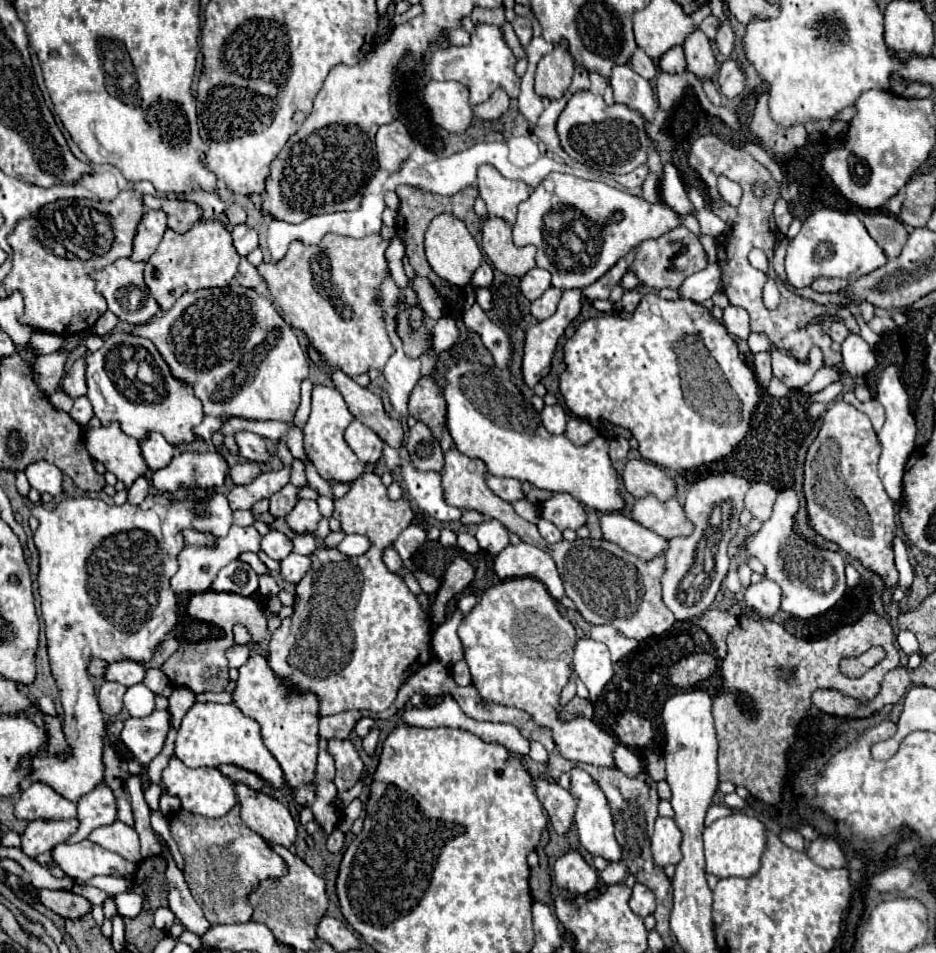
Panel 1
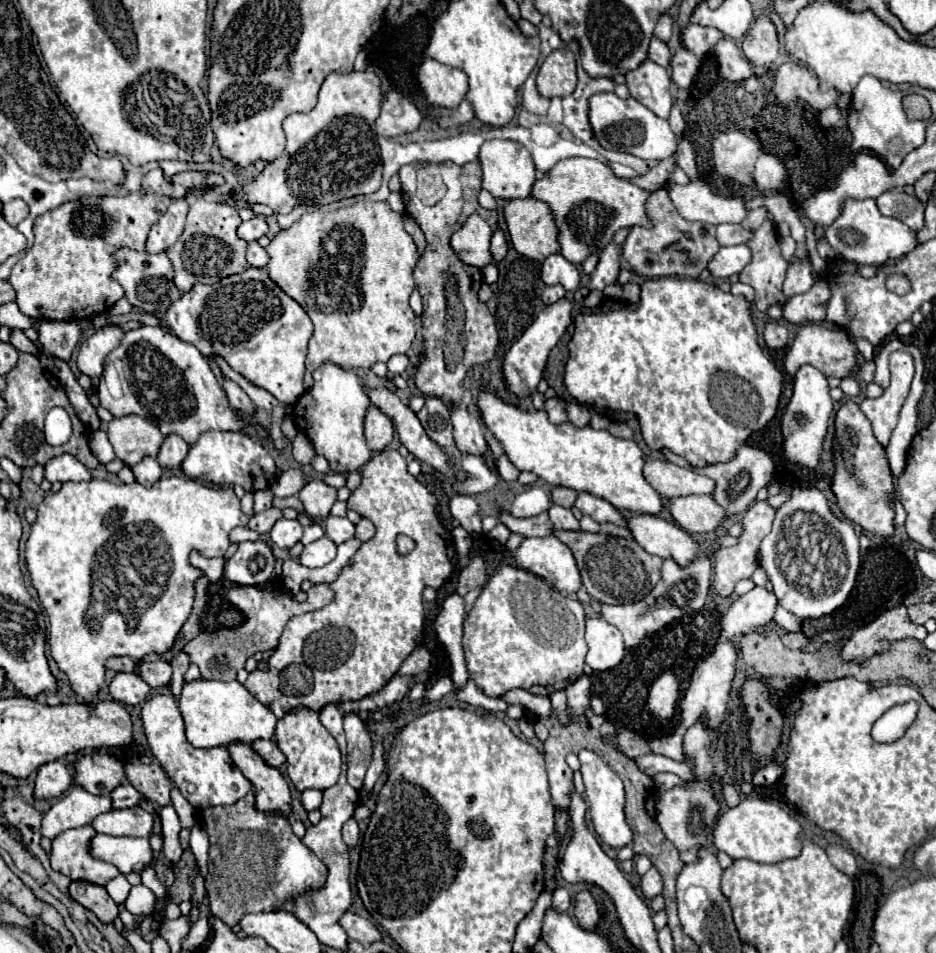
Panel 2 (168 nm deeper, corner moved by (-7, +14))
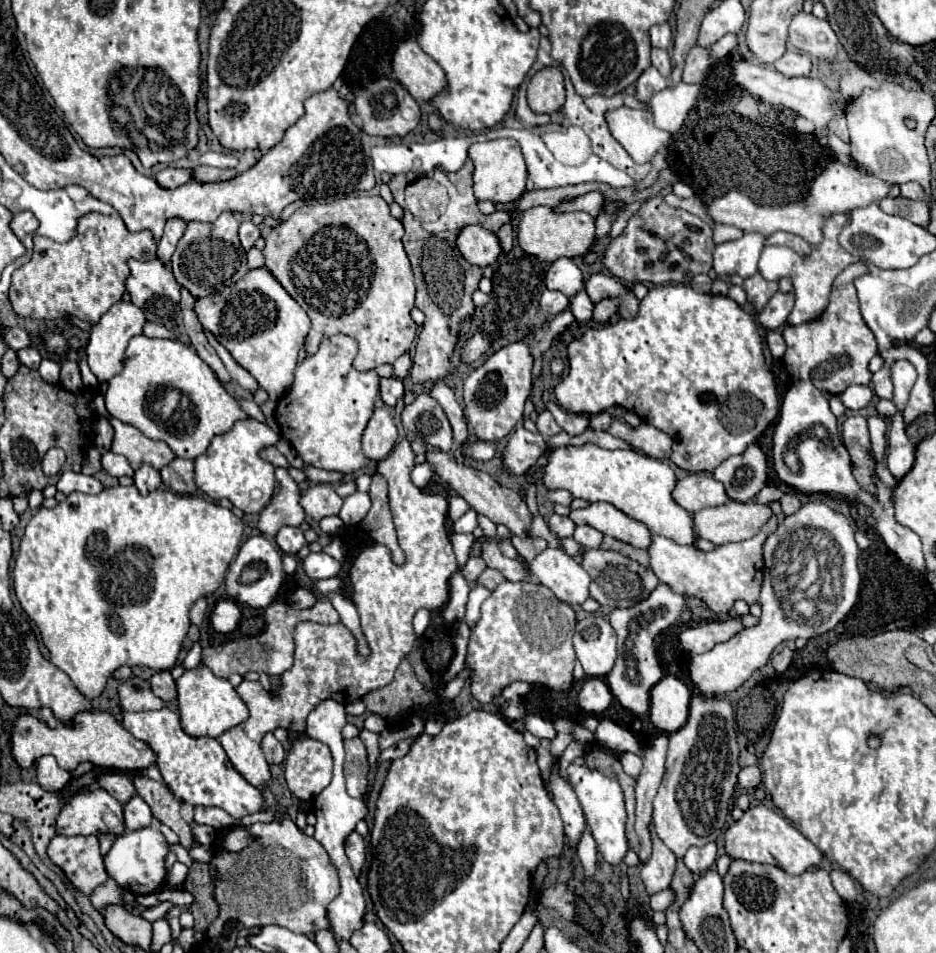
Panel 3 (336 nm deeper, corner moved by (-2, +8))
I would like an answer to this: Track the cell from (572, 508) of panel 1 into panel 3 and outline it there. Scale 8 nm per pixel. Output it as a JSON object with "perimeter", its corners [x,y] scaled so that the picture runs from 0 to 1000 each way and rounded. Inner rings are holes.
{"perimeter":[[[636,527],[623,535],[610,535],[608,544],[614,550],[629,550],[629,552],[638,554],[640,558],[644,558],[653,565],[659,565],[663,569],[670,569],[678,575],[693,575],[696,573],[693,554],[687,548],[672,544],[670,539],[666,539],[663,535],[659,535],[653,529]]]}

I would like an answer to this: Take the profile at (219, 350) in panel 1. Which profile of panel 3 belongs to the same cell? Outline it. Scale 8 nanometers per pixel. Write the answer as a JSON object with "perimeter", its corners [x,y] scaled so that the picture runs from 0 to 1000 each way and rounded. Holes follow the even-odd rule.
{"perimeter":[[[285,281],[266,283],[262,292],[240,302],[234,308],[213,313],[208,327],[219,348],[228,348],[247,374],[296,420],[313,403],[313,388],[319,367],[332,346],[332,336],[326,325],[302,304]]]}

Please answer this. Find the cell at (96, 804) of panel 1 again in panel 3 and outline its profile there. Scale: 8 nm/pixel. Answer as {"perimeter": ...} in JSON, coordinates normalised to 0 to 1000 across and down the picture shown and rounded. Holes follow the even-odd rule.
{"perimeter":[[[144,835],[134,844],[134,867],[136,871],[151,871],[157,869],[163,860],[161,848],[155,844],[153,837]]]}

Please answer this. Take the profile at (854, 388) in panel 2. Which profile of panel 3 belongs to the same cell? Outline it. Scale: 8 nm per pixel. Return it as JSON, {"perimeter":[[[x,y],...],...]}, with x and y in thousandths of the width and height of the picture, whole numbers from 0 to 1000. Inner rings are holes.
{"perimeter":[[[907,405],[899,413],[899,422],[907,430],[918,430],[918,428],[926,426],[931,422],[931,418],[933,418],[933,409],[928,405]]]}

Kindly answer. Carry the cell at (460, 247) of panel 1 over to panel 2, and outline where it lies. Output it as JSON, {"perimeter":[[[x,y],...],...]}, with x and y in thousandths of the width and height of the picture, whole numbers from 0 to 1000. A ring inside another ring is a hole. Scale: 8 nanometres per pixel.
{"perimeter":[[[502,225],[494,239],[483,246],[481,258],[496,277],[517,281],[528,275],[524,267],[524,250],[526,239],[511,225]]]}

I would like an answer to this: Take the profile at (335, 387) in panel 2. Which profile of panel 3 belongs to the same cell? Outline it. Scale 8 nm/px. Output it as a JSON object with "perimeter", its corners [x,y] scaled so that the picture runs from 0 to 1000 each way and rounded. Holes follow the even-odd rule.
{"perimeter":[[[371,350],[345,355],[341,367],[317,382],[311,407],[296,422],[294,441],[300,458],[317,472],[328,489],[373,497],[386,493],[392,485],[386,472],[386,455],[399,434],[405,395],[401,388],[379,388],[379,371],[381,359],[371,355]]]}

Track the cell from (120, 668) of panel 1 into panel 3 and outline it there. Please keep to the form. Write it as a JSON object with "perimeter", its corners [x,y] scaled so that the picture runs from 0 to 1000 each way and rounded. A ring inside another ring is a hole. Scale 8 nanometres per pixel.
{"perimeter":[[[181,703],[168,705],[168,707],[161,711],[161,722],[163,722],[163,728],[170,730],[172,735],[176,735],[176,737],[189,732],[187,714],[183,711],[183,705],[181,705]]]}

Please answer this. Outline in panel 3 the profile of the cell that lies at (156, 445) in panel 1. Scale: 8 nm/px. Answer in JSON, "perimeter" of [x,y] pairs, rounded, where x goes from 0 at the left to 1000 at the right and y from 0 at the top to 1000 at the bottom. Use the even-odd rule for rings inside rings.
{"perimeter":[[[187,481],[183,487],[174,489],[172,493],[174,508],[187,514],[189,518],[208,518],[208,491],[204,483]]]}

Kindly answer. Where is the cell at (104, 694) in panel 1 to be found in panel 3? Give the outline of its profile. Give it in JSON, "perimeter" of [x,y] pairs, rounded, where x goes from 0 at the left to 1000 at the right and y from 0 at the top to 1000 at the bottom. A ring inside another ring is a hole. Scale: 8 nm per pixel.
{"perimeter":[[[142,709],[129,718],[127,737],[129,737],[129,743],[138,745],[138,747],[170,745],[176,741],[176,737],[163,728],[161,718],[146,709]]]}

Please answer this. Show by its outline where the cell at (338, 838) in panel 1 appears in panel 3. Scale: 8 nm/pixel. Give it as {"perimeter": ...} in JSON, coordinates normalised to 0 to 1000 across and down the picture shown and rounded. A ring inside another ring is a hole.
{"perimeter":[[[377,873],[373,879],[371,879],[371,886],[369,886],[369,892],[371,892],[371,898],[373,898],[373,905],[377,909],[377,915],[384,919],[386,917],[386,911],[390,907],[390,884],[388,879]]]}

